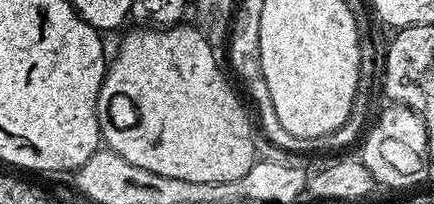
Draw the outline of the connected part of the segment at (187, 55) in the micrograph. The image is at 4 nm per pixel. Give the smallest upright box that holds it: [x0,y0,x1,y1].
[98,25,256,182]

